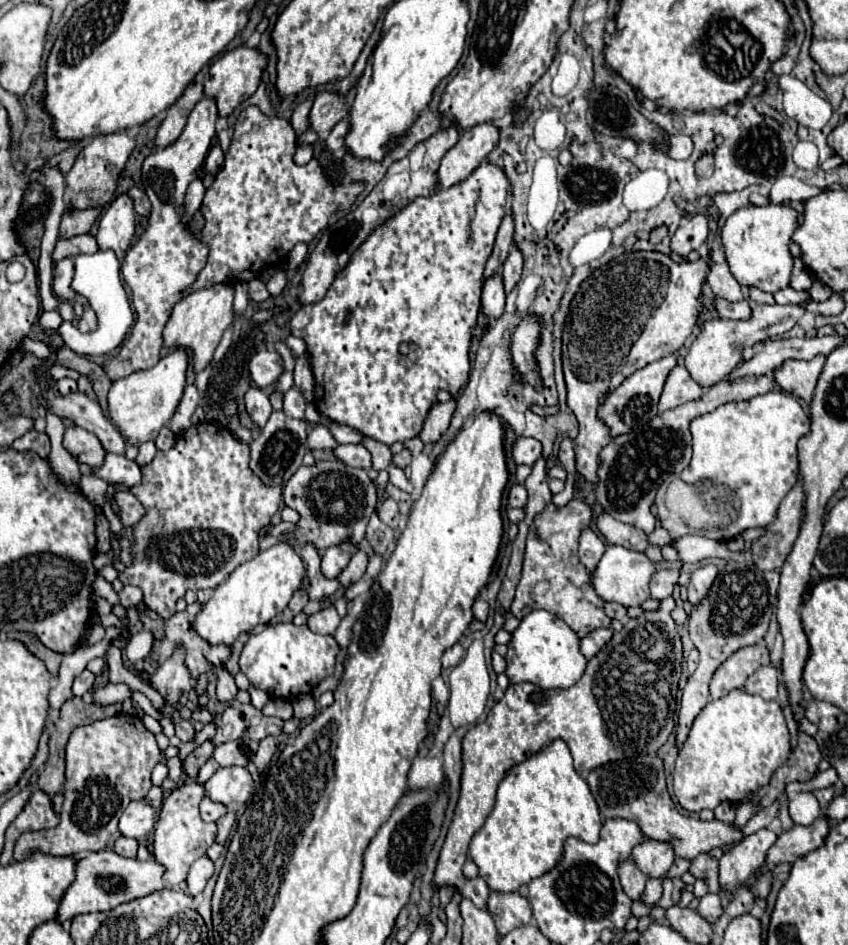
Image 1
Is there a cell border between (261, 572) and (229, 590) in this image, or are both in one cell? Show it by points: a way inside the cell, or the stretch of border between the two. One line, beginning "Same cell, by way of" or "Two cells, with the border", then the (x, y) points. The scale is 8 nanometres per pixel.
Same cell, by way of (252, 584), (240, 591)

